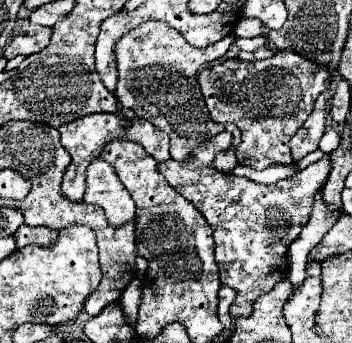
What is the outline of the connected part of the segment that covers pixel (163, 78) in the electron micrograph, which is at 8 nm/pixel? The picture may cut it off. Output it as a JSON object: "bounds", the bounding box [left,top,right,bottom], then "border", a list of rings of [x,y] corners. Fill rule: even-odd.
{"bounds":[115,22,241,160],"border":[[[145,22],[117,40],[115,56],[119,82],[115,88],[115,96],[119,98],[123,108],[133,110],[137,116],[141,114],[159,130],[169,134],[173,160],[189,160],[195,148],[211,140],[221,130],[229,130],[233,134],[233,142],[241,142],[241,132],[235,124],[217,124],[211,120],[197,84],[199,66],[221,58],[229,50],[233,40],[235,34],[227,34],[225,40],[219,40],[209,48],[193,48],[175,28],[165,22]],[[143,104],[147,104],[147,110],[143,108]]]}

